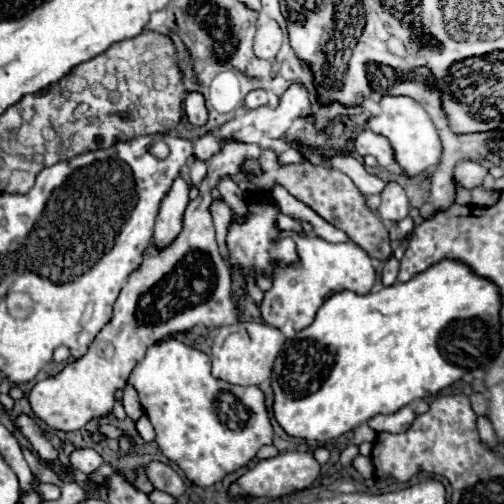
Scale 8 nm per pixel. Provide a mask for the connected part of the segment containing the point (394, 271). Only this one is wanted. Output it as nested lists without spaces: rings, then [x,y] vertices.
[[[391,256],[391,258],[385,262],[385,266],[383,266],[383,284],[385,284],[385,286],[393,284],[393,282],[397,280],[397,274],[399,274],[399,262]]]

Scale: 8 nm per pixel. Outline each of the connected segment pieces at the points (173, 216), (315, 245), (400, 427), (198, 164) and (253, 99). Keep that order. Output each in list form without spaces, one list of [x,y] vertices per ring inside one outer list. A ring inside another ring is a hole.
[[[179,176],[173,180],[169,192],[161,200],[153,236],[157,244],[169,244],[169,240],[181,232],[181,212],[185,212],[185,204],[189,204],[189,184]]]
[[[281,232],[281,236],[293,236],[301,264],[299,266],[277,264],[277,270],[273,274],[273,288],[265,292],[261,304],[261,316],[269,326],[283,328],[287,322],[293,322],[295,330],[303,330],[313,322],[315,312],[329,296],[343,290],[351,290],[355,294],[371,292],[375,284],[375,268],[367,252],[357,244],[353,242],[331,244],[319,236],[311,234],[297,236],[295,232]]]
[[[405,406],[393,414],[387,414],[387,416],[383,416],[383,414],[373,416],[367,424],[375,432],[395,432],[397,434],[397,432],[405,432],[405,428],[409,428],[409,424],[415,420],[415,416],[417,414],[409,406]]]
[[[191,156],[189,158],[189,174],[191,174],[193,186],[199,186],[201,180],[205,178],[205,174],[207,174],[207,164],[203,160],[199,160],[197,156]]]
[[[251,90],[247,96],[245,96],[245,104],[249,108],[257,108],[261,104],[267,104],[267,92],[265,90]]]

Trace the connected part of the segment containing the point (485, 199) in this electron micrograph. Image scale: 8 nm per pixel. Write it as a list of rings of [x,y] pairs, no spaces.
[[[483,186],[475,188],[475,206],[491,206],[493,204],[493,190],[487,190]]]

